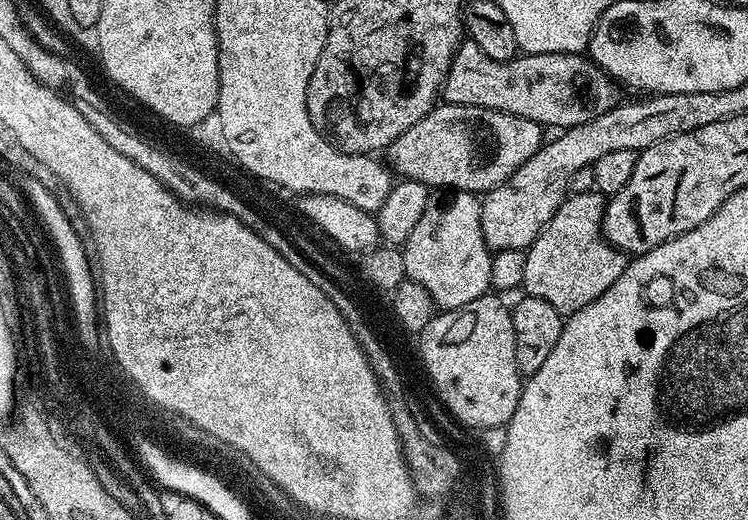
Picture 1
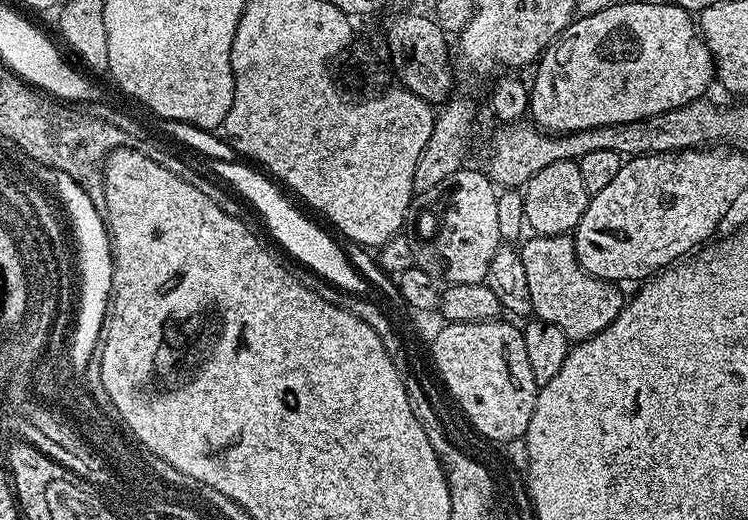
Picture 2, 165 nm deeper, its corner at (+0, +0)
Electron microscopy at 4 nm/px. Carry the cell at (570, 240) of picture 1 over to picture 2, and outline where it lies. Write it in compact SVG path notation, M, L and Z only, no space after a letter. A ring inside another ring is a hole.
M532 234L529 237L528 241L525 239L519 245L518 251L523 269L526 270L535 319L558 326L558 330L562 330L562 334L566 334L572 342L589 340L594 334L613 324L626 303L626 296L620 293L621 285L591 276L578 262L576 242L571 235Z

